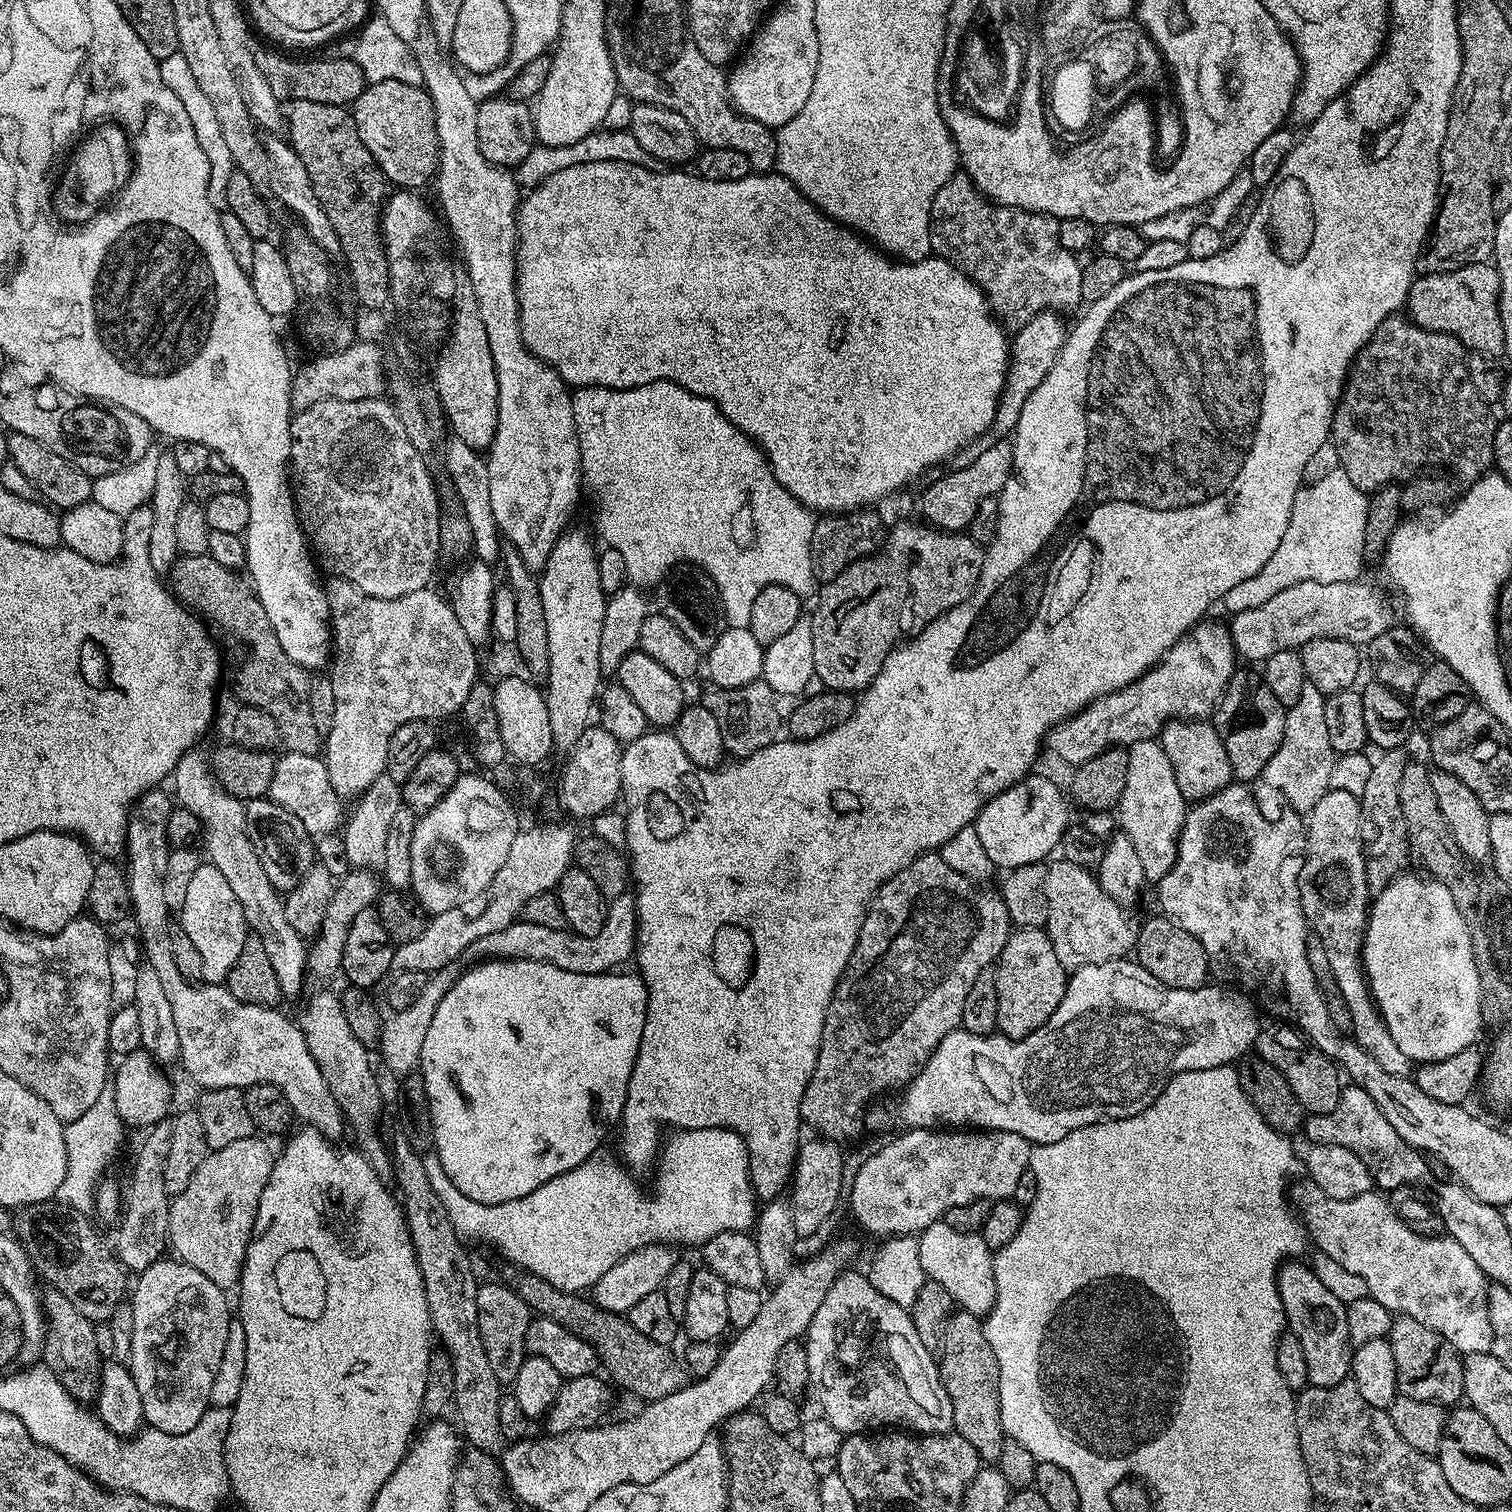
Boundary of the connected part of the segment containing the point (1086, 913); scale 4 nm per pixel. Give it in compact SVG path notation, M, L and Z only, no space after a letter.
M1056 858L1048 864L1046 931L1065 970L1075 970L1107 960L1127 957L1135 949L1137 929L1132 928L1125 909L1102 890L1099 879L1089 869Z

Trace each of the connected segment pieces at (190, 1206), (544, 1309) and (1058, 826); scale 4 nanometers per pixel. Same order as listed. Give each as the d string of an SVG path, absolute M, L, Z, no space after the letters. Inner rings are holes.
M253 1134L242 1142L209 1151L194 1178L190 1178L190 1186L171 1197L168 1242L171 1251L176 1251L175 1259L194 1266L198 1274L206 1274L210 1282L225 1290L240 1283L258 1202L272 1173L274 1152L267 1143L267 1139Z
M520 1270L515 1274L517 1276L510 1280L510 1287L519 1294L522 1302L526 1302L528 1309L537 1317L545 1316L550 1318L550 1322L558 1322L558 1326L566 1326L570 1334L587 1342L596 1352L599 1367L608 1371L607 1379L617 1389L625 1388L636 1396L644 1396L648 1392L648 1384L657 1384L659 1391L667 1394L676 1392L690 1383L683 1359L677 1353L675 1356L669 1345L654 1342L646 1338L646 1334L634 1330L634 1326L623 1315L602 1310L583 1295L558 1290L532 1272Z
M1036 775L1025 776L1015 786L986 802L975 818L978 839L997 869L1007 870L1047 861L1053 855L1051 852L1061 847L1064 831L1070 825L1069 801L1066 796L1064 801L1059 786L1050 777Z

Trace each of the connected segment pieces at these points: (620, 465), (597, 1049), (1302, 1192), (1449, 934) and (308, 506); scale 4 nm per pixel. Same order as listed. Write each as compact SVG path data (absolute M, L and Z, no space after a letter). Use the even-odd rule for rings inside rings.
M659 380L637 388L577 388L572 392L572 413L574 426L580 443L580 471L585 489L592 491L592 504L596 507L595 535L604 539L609 548L622 554L626 562L626 574L633 585L655 586L678 564L697 564L703 572L710 574L718 586L720 601L724 607L724 618L729 625L745 625L750 622L750 610L754 598L766 590L766 586L786 586L802 598L808 598L817 591L818 581L810 562L810 538L814 523L813 513L801 500L794 498L774 478L763 452L753 444L745 432L739 432L718 410L714 402L698 394L690 394L682 386L669 380Z
M488 958L472 966L469 972L468 969L461 971L446 998L438 1002L438 1010L434 1010L434 1019L430 1021L430 1030L426 1030L426 1042L422 1042L418 1072L424 1078L428 1095L434 1130L432 1142L438 1162L442 1162L442 1170L450 1174L450 1182L454 1182L466 1198L474 1198L474 1202L483 1204L501 1204L514 1202L514 1198L526 1198L526 1194L534 1194L534 1190L550 1182L550 1178L558 1178L558 1174L574 1170L601 1151L600 1143L623 1117L634 1062L638 1058L638 1046L642 1042L642 1030L646 1026L648 987L639 974L632 973L631 976L623 972L570 974L570 970L558 970L558 966L550 966L546 962Z
M1307 1178L1301 1180L1301 1184L1296 1184L1293 1188L1291 1185L1290 1196L1304 1230L1308 1233L1309 1241L1313 1245L1316 1243L1323 1255L1338 1262L1338 1266L1350 1270L1350 1274L1358 1274L1358 1278L1366 1282L1368 1295L1382 1302L1382 1306L1386 1306L1388 1312L1418 1318L1422 1326L1438 1330L1438 1334L1442 1334L1446 1342L1454 1345L1457 1352L1467 1354L1492 1351L1492 1327L1488 1313L1490 1284L1478 1262L1474 1262L1474 1258L1470 1258L1470 1254L1462 1250L1462 1246L1454 1237L1447 1234L1439 1236L1418 1234L1401 1220L1385 1197L1384 1200L1380 1197L1383 1195L1379 1191L1373 1190L1358 1198L1343 1200L1330 1198L1317 1184L1313 1184Z
M1408 875L1394 877L1371 901L1368 927L1364 930L1364 975L1390 1030L1390 1038L1398 1042L1398 1050L1413 1062L1441 1060L1477 1043L1476 1035L1482 1025L1478 970L1474 966L1470 930L1466 930L1466 922L1462 922L1450 890L1427 875Z
M323 400L293 415L290 434L290 483L296 497L296 513L319 567L378 598L398 598L429 587L436 572L436 559L442 556L440 500L428 473L429 465L414 450L389 401Z

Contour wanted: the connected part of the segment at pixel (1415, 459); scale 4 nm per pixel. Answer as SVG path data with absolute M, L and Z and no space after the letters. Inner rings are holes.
M1404 314L1387 316L1378 326L1378 330L1374 330L1374 334L1366 342L1366 346L1362 346L1362 350L1353 360L1351 368L1348 369L1348 378L1344 382L1344 393L1336 401L1336 413L1332 419L1330 433L1330 442L1338 450L1340 467L1343 468L1346 478L1350 478L1350 482L1354 482L1354 486L1358 486L1358 490L1362 490L1365 494L1371 494L1387 484L1407 482L1428 469L1448 469L1463 482L1475 482L1483 476L1489 475L1494 464L1492 443L1498 420L1497 417L1492 417L1493 409L1490 405L1481 398L1478 390L1474 390L1474 382L1470 382L1468 358L1469 353L1466 351L1464 343L1458 338L1454 338L1448 332L1426 330Z

